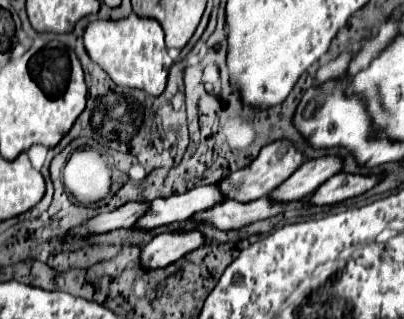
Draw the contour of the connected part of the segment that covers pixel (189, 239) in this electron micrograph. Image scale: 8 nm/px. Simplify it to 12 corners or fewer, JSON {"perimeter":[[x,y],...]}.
{"perimeter":[[165,232],[141,246],[143,270],[165,268],[203,246],[203,234]]}

